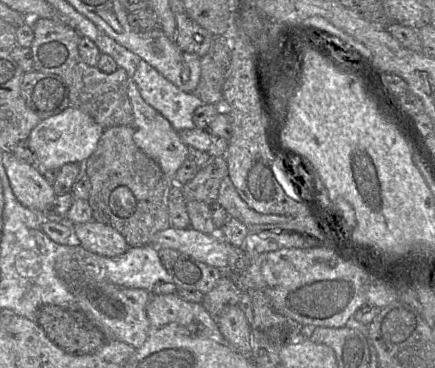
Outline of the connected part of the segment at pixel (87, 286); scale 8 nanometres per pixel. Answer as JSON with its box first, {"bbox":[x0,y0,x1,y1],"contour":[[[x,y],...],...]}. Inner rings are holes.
{"bbox":[55,245,152,348],"contour":[[[79,245],[71,247],[55,263],[57,275],[77,297],[80,310],[92,318],[104,332],[107,339],[125,342],[139,348],[145,342],[149,331],[149,319],[146,306],[152,295],[141,288],[127,288],[108,281],[95,281],[81,265]]]}

